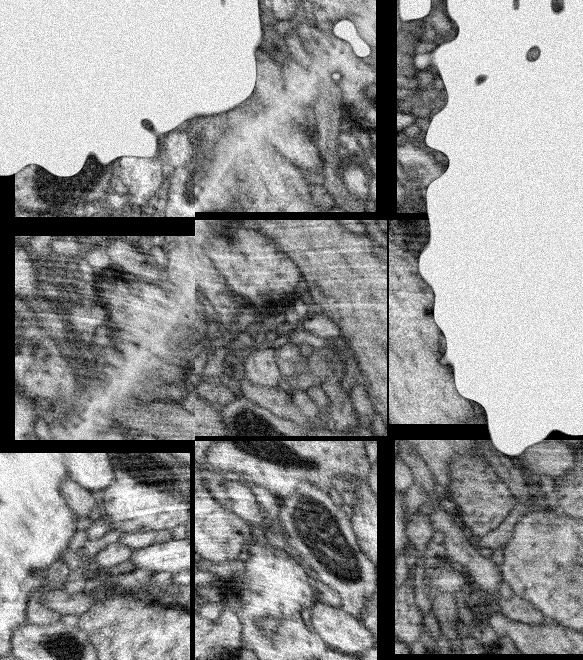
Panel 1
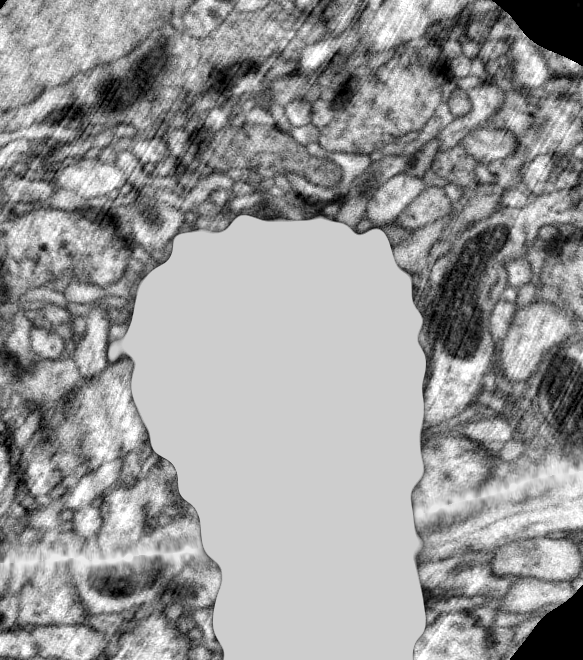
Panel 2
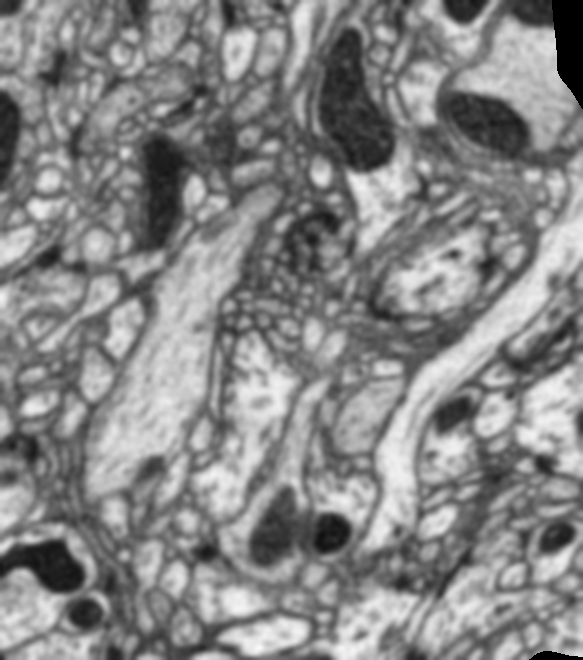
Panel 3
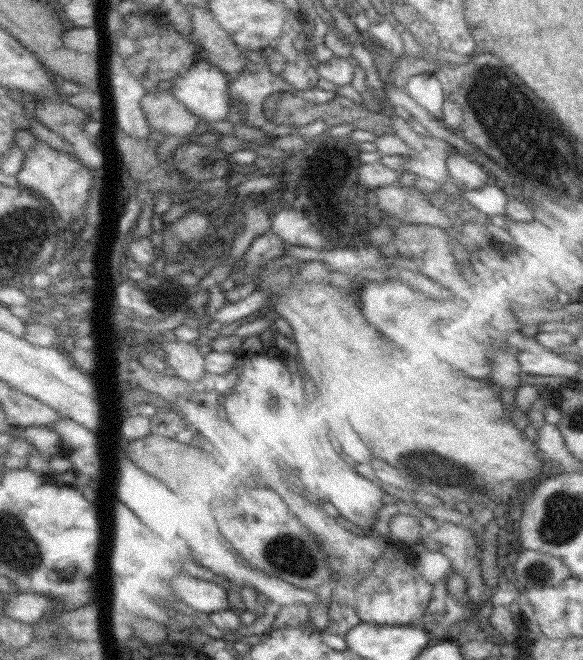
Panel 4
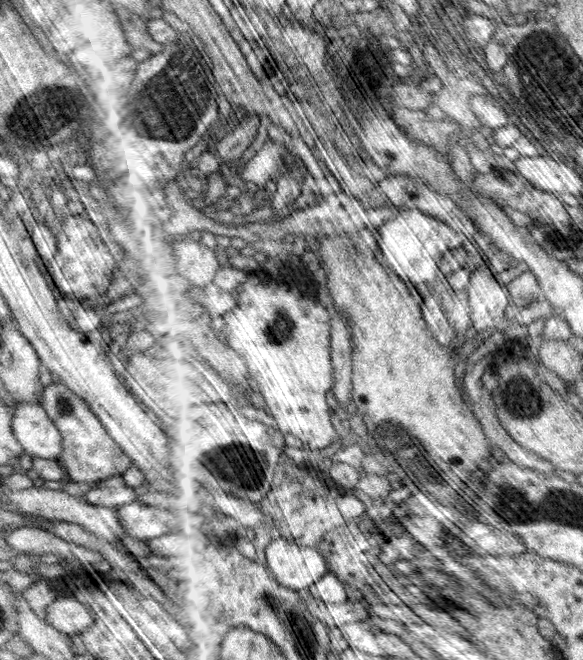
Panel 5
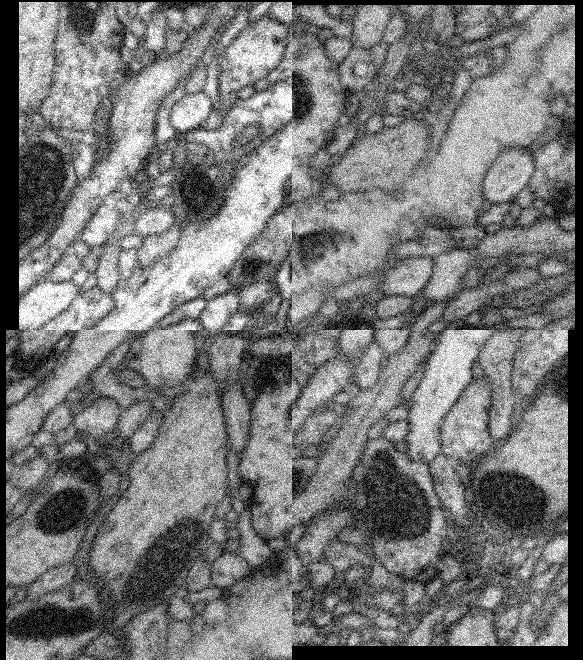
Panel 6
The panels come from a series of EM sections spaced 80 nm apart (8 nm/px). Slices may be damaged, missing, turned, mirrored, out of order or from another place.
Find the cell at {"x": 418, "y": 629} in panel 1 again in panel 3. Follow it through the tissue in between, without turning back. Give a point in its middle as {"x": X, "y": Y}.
{"x": 219, "y": 596}

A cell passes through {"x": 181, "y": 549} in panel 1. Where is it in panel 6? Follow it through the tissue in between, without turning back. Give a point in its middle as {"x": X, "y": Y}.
{"x": 409, "y": 277}

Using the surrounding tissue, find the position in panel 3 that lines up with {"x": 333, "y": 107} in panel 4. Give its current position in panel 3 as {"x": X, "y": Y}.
{"x": 135, "y": 91}

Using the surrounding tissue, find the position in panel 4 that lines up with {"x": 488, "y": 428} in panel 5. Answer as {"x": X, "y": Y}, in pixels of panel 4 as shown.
{"x": 551, "y": 448}

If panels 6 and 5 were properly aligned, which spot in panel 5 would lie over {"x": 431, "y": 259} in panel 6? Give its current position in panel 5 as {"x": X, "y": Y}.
{"x": 126, "y": 506}

